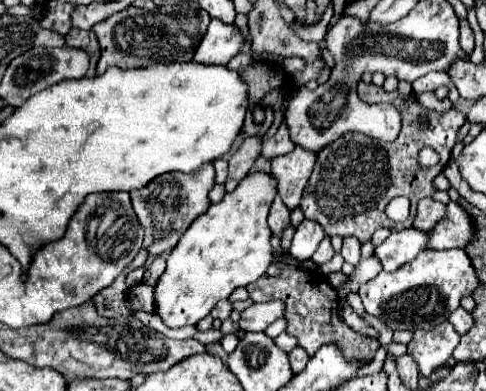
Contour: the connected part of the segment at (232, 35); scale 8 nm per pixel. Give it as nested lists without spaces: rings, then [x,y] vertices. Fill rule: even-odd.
[[[212,19],[206,31],[206,37],[196,49],[194,59],[198,63],[228,65],[228,61],[236,53],[240,53],[244,43],[246,43],[246,37],[236,23],[224,23],[220,19]]]

